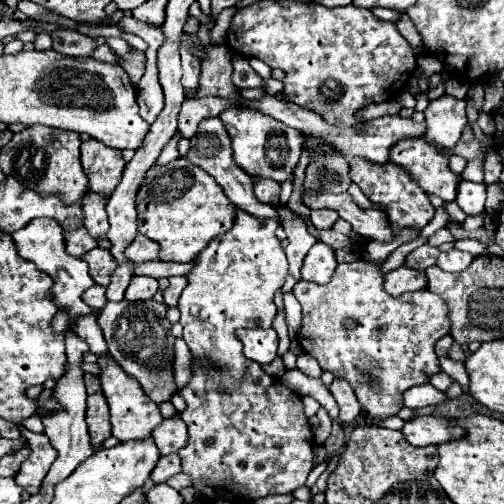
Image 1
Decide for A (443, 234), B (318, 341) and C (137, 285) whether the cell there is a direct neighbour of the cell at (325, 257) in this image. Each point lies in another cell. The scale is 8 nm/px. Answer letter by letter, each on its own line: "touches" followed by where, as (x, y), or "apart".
A: apart
B: touches (321, 283)
C: apart

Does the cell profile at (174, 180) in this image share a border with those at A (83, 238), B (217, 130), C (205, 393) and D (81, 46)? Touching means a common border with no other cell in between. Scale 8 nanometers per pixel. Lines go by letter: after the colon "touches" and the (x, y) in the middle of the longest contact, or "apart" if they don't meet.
A: apart
B: touches (213, 179)
C: touches (217, 235)
D: apart

